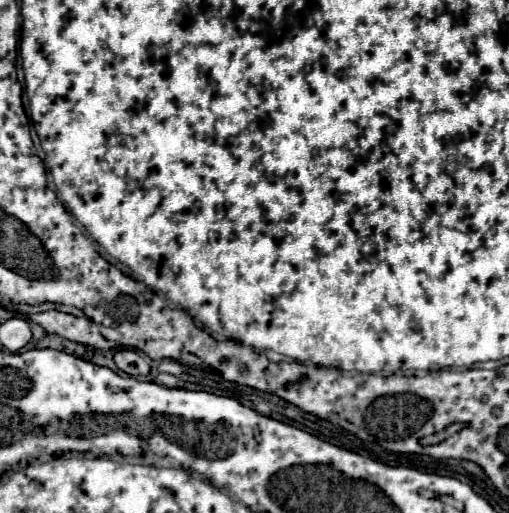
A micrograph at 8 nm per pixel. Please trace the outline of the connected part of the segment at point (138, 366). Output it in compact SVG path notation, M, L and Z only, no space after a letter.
M118 350L114 354L114 362L122 372L136 376L140 380L144 380L150 372L150 364L136 350Z

